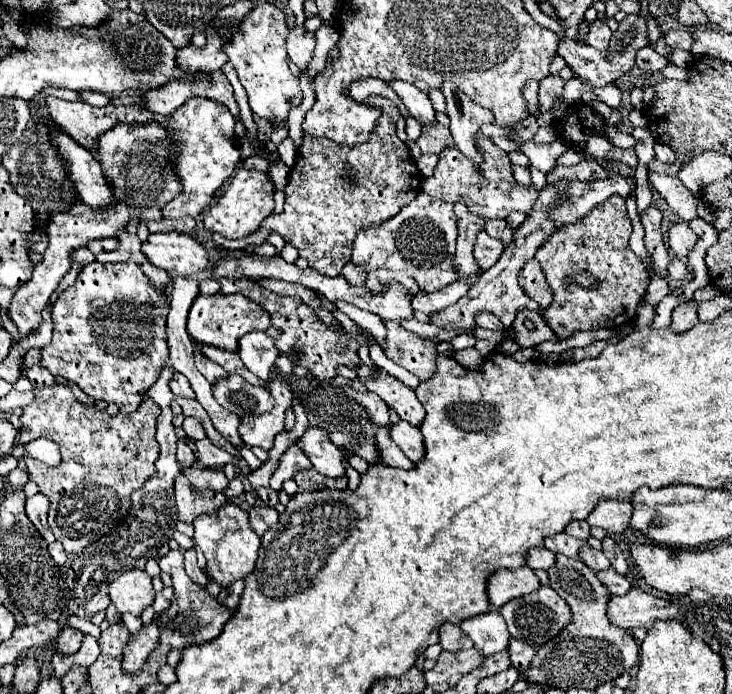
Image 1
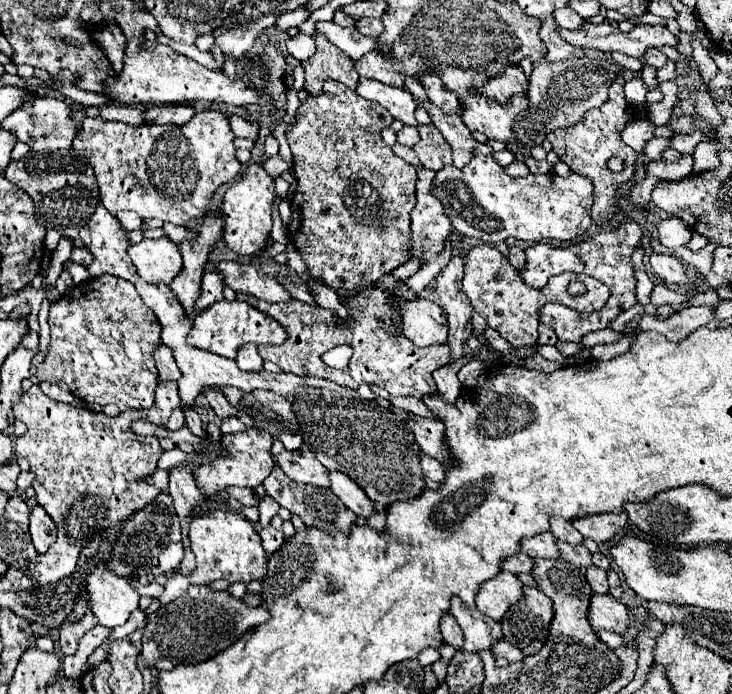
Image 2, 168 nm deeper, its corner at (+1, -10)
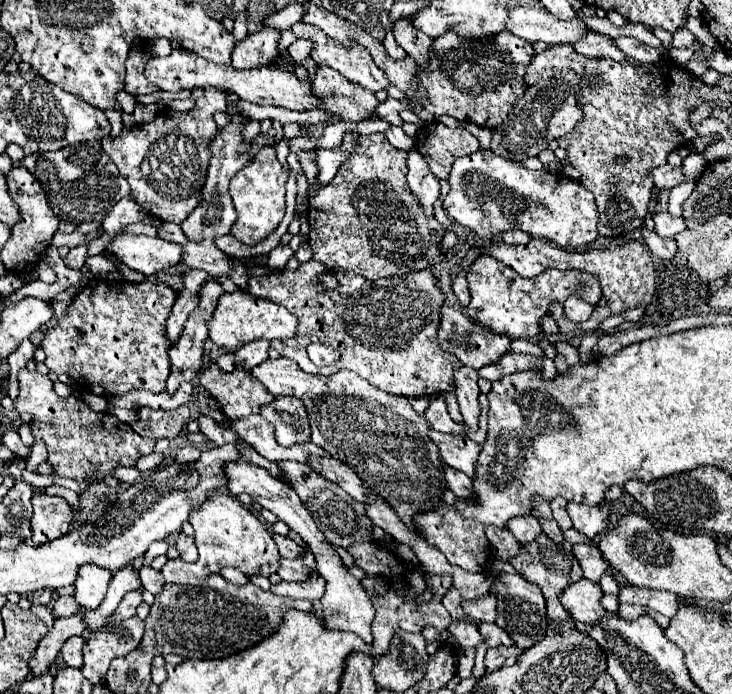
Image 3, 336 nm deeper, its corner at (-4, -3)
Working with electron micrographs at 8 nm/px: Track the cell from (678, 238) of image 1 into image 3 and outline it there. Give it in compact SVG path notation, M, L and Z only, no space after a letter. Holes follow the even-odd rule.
M660 212L654 214L654 230L658 232L658 236L676 236L678 232L686 230L686 224L682 218L674 218L668 212Z

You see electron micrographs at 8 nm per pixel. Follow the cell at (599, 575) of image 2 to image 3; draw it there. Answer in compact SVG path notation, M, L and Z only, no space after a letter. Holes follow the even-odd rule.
M574 544L574 556L580 562L584 578L592 580L592 582L600 582L600 578L608 566L602 560L598 546L596 544Z

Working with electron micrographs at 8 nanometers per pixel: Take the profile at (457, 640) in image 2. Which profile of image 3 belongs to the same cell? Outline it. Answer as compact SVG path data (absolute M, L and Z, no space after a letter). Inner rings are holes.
M450 588L442 598L442 604L450 612L452 620L464 620L464 616L466 616L460 602L462 602L462 596L460 596L460 592L456 592L456 588Z

